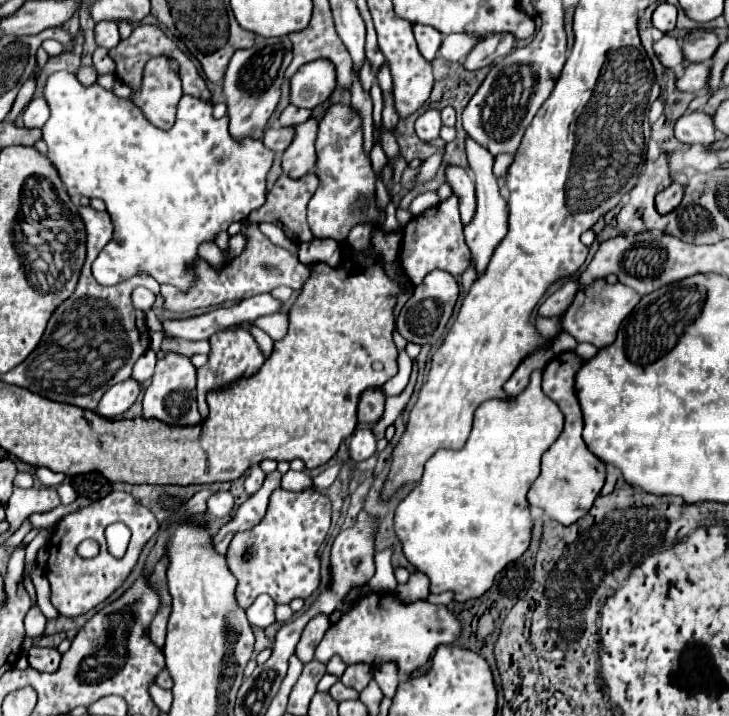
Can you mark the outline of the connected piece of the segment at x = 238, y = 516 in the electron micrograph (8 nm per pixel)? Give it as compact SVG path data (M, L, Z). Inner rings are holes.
M275 470L271 474L267 474L265 484L261 486L261 490L257 494L253 494L247 502L243 502L237 512L231 516L231 520L221 526L221 530L213 536L213 548L219 554L227 552L227 546L231 542L231 538L239 532L239 530L249 530L255 524L259 524L259 520L263 520L267 504L269 504L269 496L273 490L277 490L281 486L281 472Z

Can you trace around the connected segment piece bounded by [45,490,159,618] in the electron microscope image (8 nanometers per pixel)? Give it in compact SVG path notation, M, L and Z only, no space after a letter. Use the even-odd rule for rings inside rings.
M115 490L111 494L107 494L103 500L93 502L77 512L63 516L59 520L57 528L53 530L49 544L47 544L49 560L47 560L45 570L47 570L47 580L51 584L51 604L63 616L73 618L73 616L81 616L81 614L93 610L97 604L107 600L117 588L123 586L123 582L127 580L127 576L135 568L145 544L151 540L151 536L157 532L157 528L159 528L159 524L149 508L139 506L131 494L115 492ZM113 522L123 522L131 530L131 542L129 542L129 548L121 560L117 560L107 550L107 542L105 542L105 528ZM85 538L93 538L99 542L101 552L97 558L85 560L85 558L77 556L75 548Z

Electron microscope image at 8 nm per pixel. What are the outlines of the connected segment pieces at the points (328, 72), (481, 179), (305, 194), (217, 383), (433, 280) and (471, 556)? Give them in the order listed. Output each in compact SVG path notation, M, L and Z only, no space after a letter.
M317 60L299 68L291 78L289 100L297 108L309 108L323 104L335 90L335 72L329 60Z
M467 138L467 158L469 158L469 167L475 176L475 188L477 188L477 212L473 222L469 224L469 230L465 228L465 242L471 250L471 262L475 264L477 270L477 278L483 276L493 250L497 248L499 240L505 238L508 227L508 208L505 198L499 192L497 186L497 178L493 174L494 157L477 142L473 142L471 138Z
M281 174L279 180L275 182L275 186L271 188L271 192L267 194L267 202L265 202L259 210L255 210L255 212L251 212L251 214L247 216L249 222L255 222L255 224L261 224L261 222L277 224L277 226L283 228L285 236L287 236L291 242L295 242L295 244L313 240L313 234L311 234L311 230L309 230L309 226L307 226L307 220L305 220L305 208L307 208L307 202L311 200L311 196L313 196L315 190L317 190L317 184L319 184L319 180L317 180L315 174L305 174L305 176L299 178L299 180L291 180L289 176Z
M221 330L221 332L215 332L211 338L209 338L209 344L211 344L211 350L209 350L209 360L205 366L197 368L197 402L199 402L199 414L205 418L209 408L207 408L207 392L211 390L219 390L223 388L225 384L229 382L235 382L237 378L241 376L249 376L249 374L255 374L261 364L265 362L265 356L261 356L261 350L257 348L257 342L253 342L253 336L249 330Z
M445 270L429 272L425 276L425 280L419 286L415 286L411 298L401 308L401 312L397 316L397 332L407 342L415 342L419 346L435 344L445 332L445 326L447 326L447 322L453 314L455 304L457 304L457 298L459 298L459 282L457 282L455 276L451 276Z
M535 370L529 386L517 398L495 398L477 408L471 436L461 450L439 450L429 458L423 478L395 510L395 534L409 564L429 578L431 594L453 592L453 600L457 602L481 598L493 586L495 576L509 562L525 554L533 530L527 492L539 476L543 452L559 438L561 430L563 414L559 406L543 394L541 370Z

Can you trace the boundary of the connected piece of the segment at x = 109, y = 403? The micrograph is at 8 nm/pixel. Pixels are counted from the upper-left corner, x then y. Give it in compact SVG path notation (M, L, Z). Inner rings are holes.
M133 378L119 382L117 386L111 386L103 394L95 412L103 418L109 418L109 420L115 416L121 416L123 412L127 412L133 406L137 394L139 394L139 382L135 382Z

